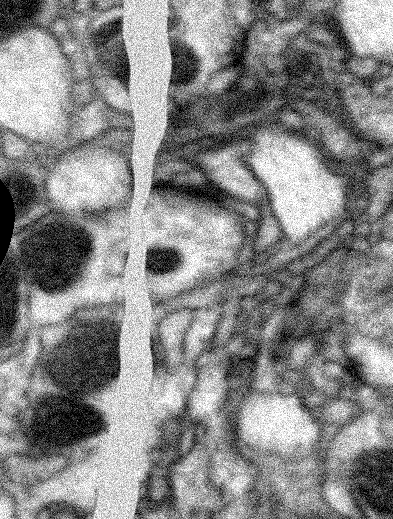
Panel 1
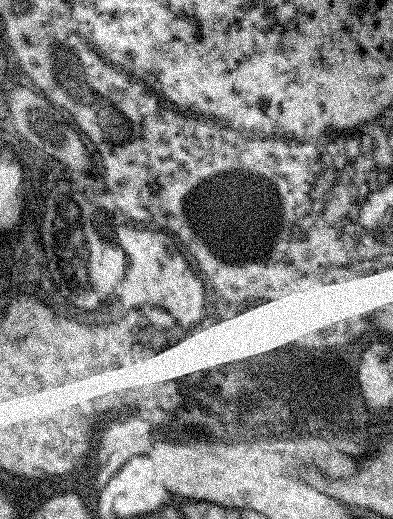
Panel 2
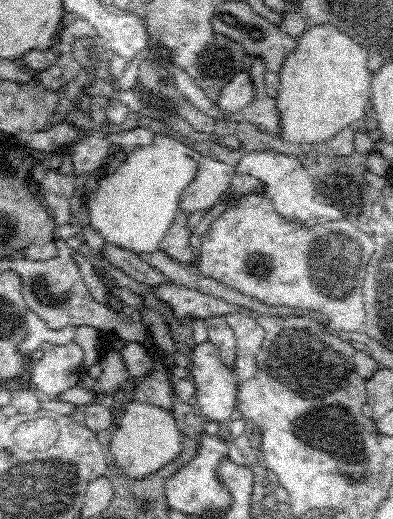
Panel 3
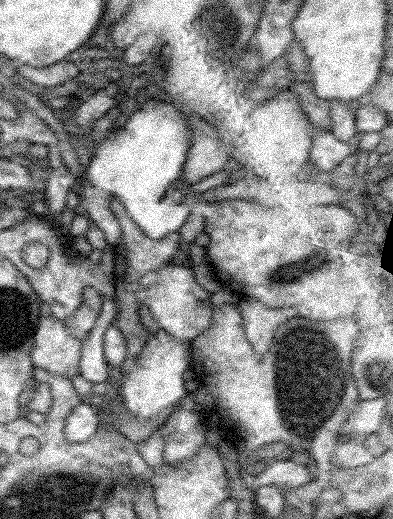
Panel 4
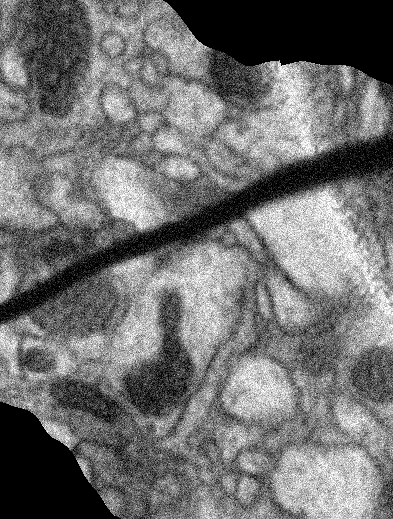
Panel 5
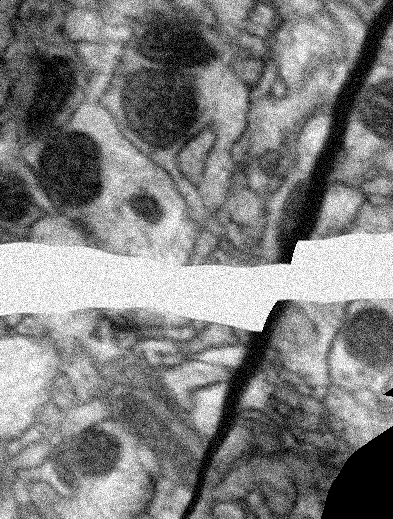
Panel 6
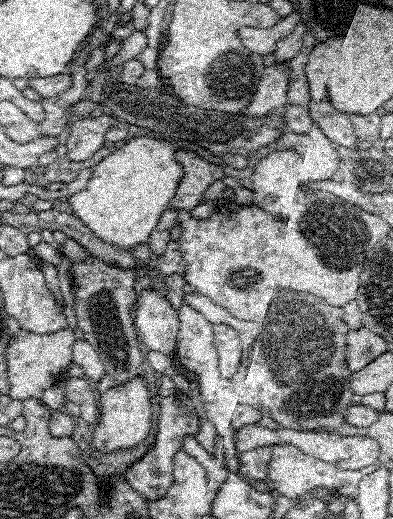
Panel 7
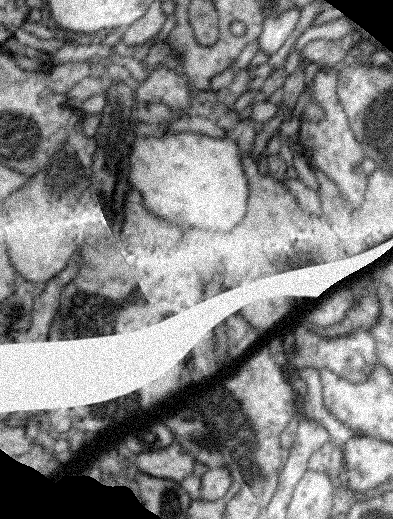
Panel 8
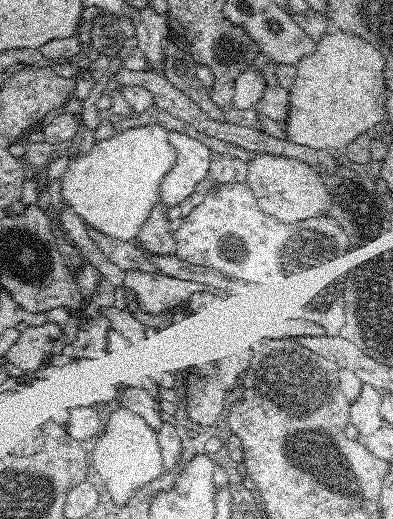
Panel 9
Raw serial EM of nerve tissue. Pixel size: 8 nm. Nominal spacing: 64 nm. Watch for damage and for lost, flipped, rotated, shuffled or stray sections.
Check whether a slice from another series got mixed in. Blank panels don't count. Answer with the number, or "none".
2

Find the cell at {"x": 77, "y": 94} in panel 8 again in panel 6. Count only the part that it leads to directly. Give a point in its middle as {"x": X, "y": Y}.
{"x": 180, "y": 498}

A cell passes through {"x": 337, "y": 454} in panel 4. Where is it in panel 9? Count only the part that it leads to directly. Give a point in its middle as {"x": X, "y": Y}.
{"x": 384, "y": 446}

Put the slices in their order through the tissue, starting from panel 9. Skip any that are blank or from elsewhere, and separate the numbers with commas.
9, 3, 1, 6, 7, 8, 5, 4

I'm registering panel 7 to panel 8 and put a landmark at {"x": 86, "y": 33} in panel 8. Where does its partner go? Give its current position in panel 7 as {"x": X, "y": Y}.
{"x": 92, "y": 36}

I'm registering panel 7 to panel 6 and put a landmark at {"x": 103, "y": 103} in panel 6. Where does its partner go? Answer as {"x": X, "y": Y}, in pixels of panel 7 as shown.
{"x": 340, "y": 311}

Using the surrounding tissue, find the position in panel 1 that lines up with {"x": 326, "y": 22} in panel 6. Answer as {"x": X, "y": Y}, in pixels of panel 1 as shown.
{"x": 203, "y": 518}

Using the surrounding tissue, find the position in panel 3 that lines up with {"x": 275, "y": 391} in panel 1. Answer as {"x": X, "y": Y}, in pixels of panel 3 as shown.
{"x": 147, "y": 396}

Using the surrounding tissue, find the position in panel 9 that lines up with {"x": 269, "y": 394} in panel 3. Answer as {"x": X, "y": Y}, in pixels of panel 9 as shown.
{"x": 255, "y": 411}

